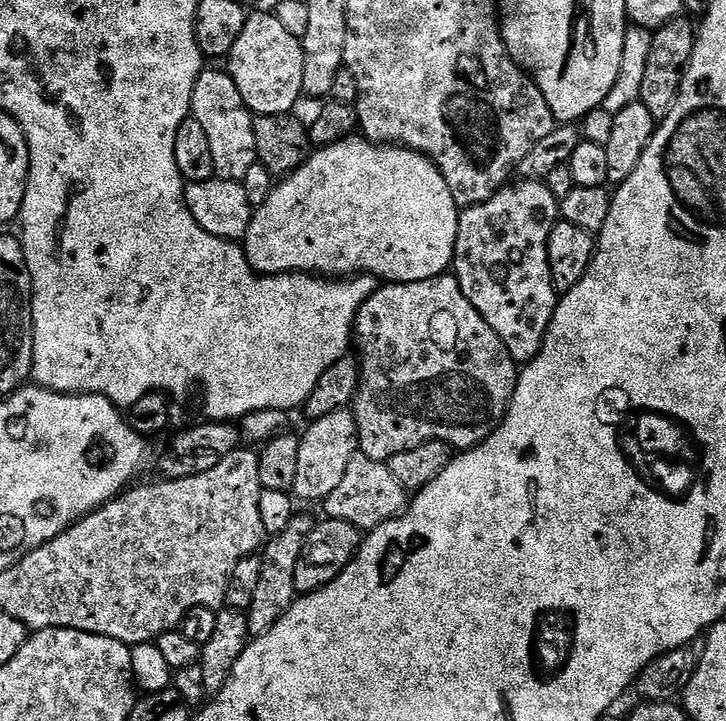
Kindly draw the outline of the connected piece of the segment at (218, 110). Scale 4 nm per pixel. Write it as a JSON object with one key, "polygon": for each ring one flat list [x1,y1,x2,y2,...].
{"polygon":[[212,66,212,69,201,71,192,95,190,115,202,125,210,141,210,151,214,157,215,179,239,180,246,178,250,166,258,163,256,143,254,142,254,113,242,102,238,86,227,71]]}

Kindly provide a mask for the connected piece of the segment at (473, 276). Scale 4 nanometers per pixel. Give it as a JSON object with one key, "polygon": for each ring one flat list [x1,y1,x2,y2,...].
{"polygon":[[517,179,494,194,486,202,461,211,454,257,454,275,462,286,462,294,470,298,474,310,490,322,490,330,502,338,506,350,516,359,517,365,523,366,540,353,544,336,552,316,556,313,558,293,550,278,548,261,548,243,550,230,561,219,560,201,544,180]]}

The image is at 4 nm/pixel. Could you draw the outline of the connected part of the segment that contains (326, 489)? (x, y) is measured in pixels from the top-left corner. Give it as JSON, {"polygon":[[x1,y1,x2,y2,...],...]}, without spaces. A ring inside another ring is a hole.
{"polygon":[[343,408,338,410,338,414,330,414,326,418,318,418,307,425,309,428,302,432,300,436,300,445,298,446,298,471,294,478,292,492,297,501,316,500,323,502,328,495,337,488,346,475,346,466,358,454,360,439,358,438,358,426,356,425,355,411]]}

